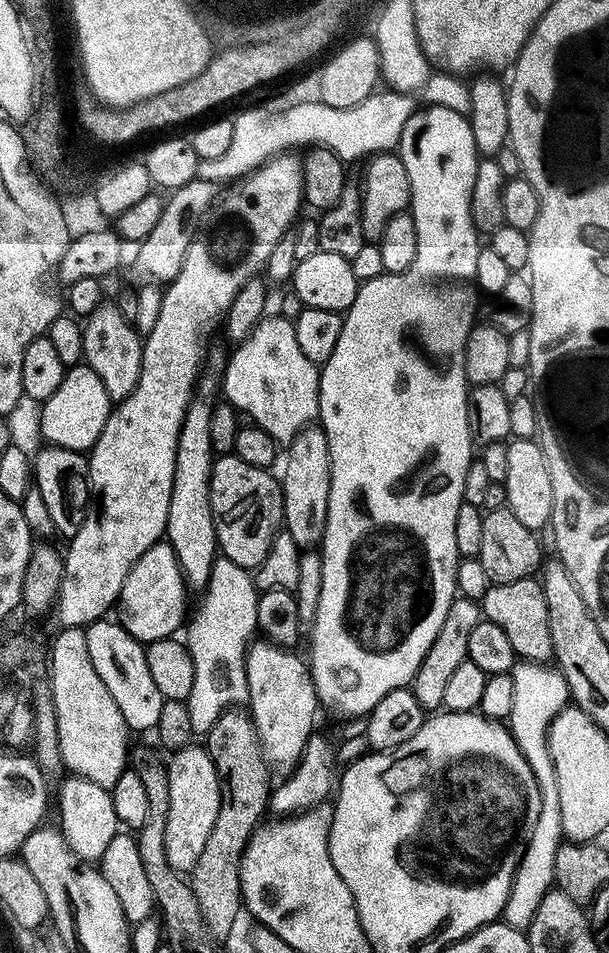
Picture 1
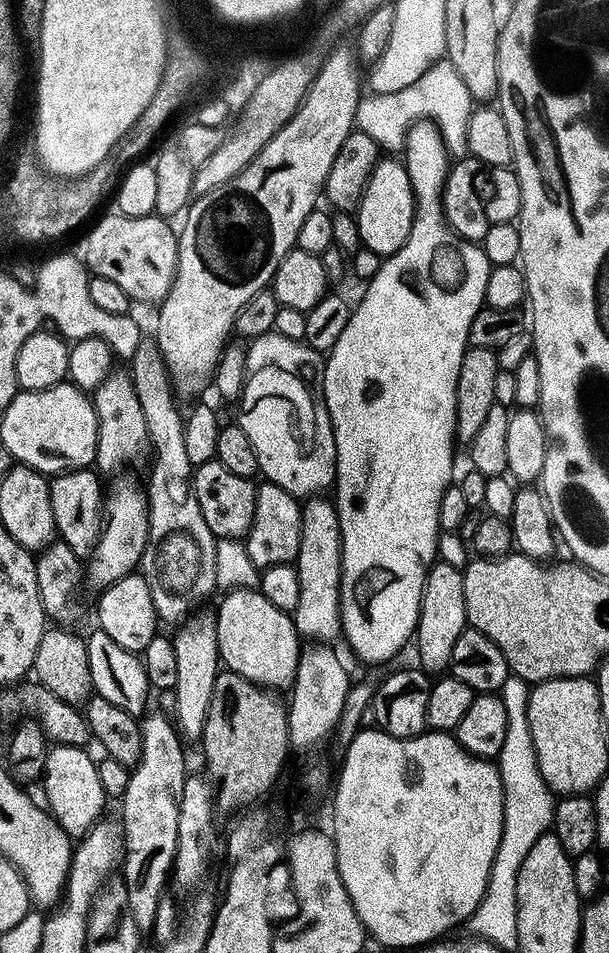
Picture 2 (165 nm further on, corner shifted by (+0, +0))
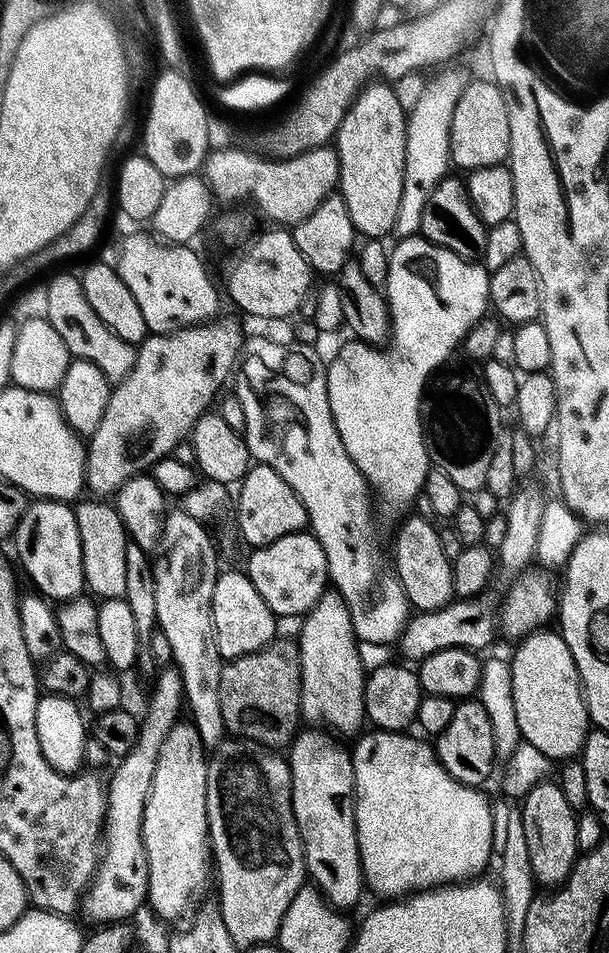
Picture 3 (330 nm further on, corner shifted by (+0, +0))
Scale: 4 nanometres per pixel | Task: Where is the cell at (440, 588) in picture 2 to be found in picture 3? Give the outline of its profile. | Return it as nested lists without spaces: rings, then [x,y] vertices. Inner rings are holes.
[[[412,516],[400,524],[396,532],[396,568],[394,575],[400,581],[404,597],[417,613],[436,611],[453,602],[456,587],[452,577],[452,561],[448,560],[438,538],[439,527],[431,519]]]

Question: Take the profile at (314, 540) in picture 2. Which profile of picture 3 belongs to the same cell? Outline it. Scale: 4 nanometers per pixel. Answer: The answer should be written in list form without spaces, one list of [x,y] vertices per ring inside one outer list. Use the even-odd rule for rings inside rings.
[[[326,590],[320,595],[320,600],[303,617],[304,625],[300,628],[298,643],[300,645],[300,715],[309,725],[323,726],[341,737],[348,736],[351,732],[361,731],[360,723],[365,723],[364,715],[364,682],[366,667],[360,661],[360,652],[356,631],[350,618],[350,610],[346,602],[335,590]]]

